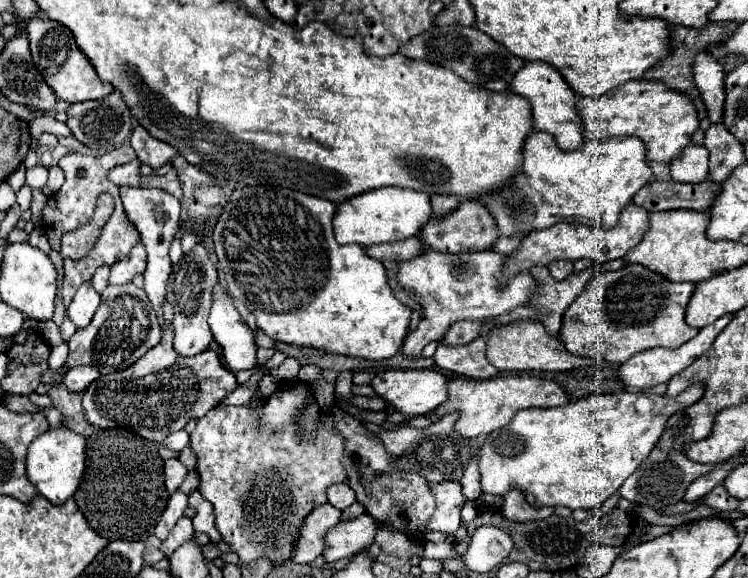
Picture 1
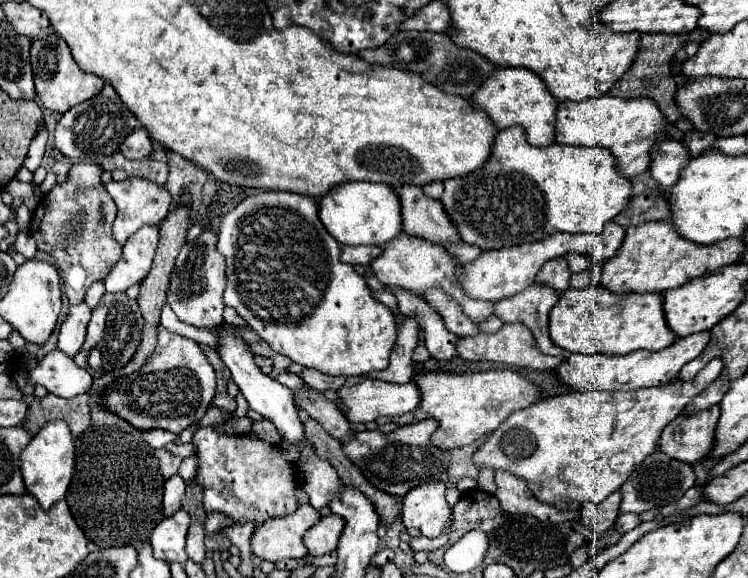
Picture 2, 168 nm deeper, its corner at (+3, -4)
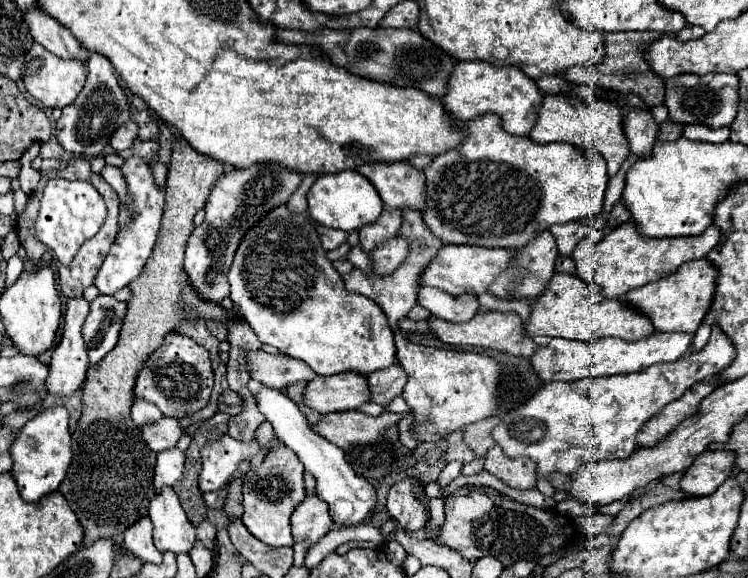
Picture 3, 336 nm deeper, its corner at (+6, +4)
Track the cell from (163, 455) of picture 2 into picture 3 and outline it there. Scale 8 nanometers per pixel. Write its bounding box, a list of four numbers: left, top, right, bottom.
[140,416,184,452]

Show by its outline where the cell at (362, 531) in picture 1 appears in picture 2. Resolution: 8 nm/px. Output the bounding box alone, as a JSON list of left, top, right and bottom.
[303,514,345,556]

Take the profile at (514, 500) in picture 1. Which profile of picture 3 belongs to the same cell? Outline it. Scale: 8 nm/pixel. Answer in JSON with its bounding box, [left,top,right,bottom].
[484,446,536,490]

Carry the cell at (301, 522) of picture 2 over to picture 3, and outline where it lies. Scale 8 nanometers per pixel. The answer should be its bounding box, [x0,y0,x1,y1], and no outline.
[242,446,304,548]

